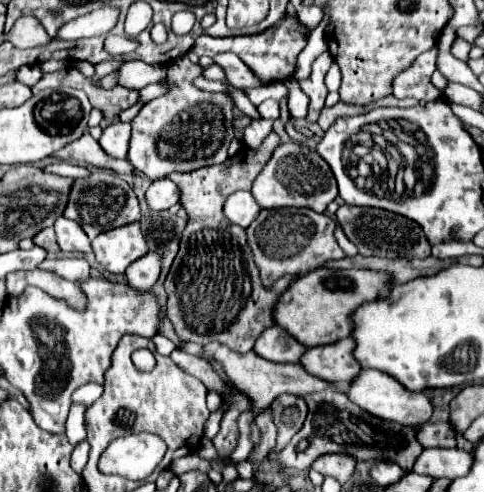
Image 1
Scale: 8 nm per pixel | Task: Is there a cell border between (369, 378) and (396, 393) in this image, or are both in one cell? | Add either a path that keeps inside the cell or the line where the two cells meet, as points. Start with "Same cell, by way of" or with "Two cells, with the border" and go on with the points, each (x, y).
Same cell, by way of (383, 383)

